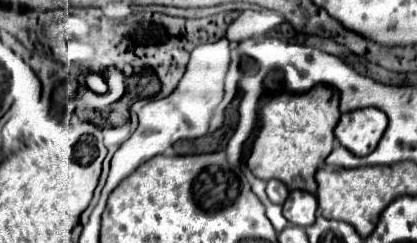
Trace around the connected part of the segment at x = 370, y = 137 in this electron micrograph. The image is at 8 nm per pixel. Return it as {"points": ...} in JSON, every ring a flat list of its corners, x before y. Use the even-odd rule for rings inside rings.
{"points":[[360,108,342,114,334,134,336,140,356,156,368,156,384,136,388,118,378,108]]}

